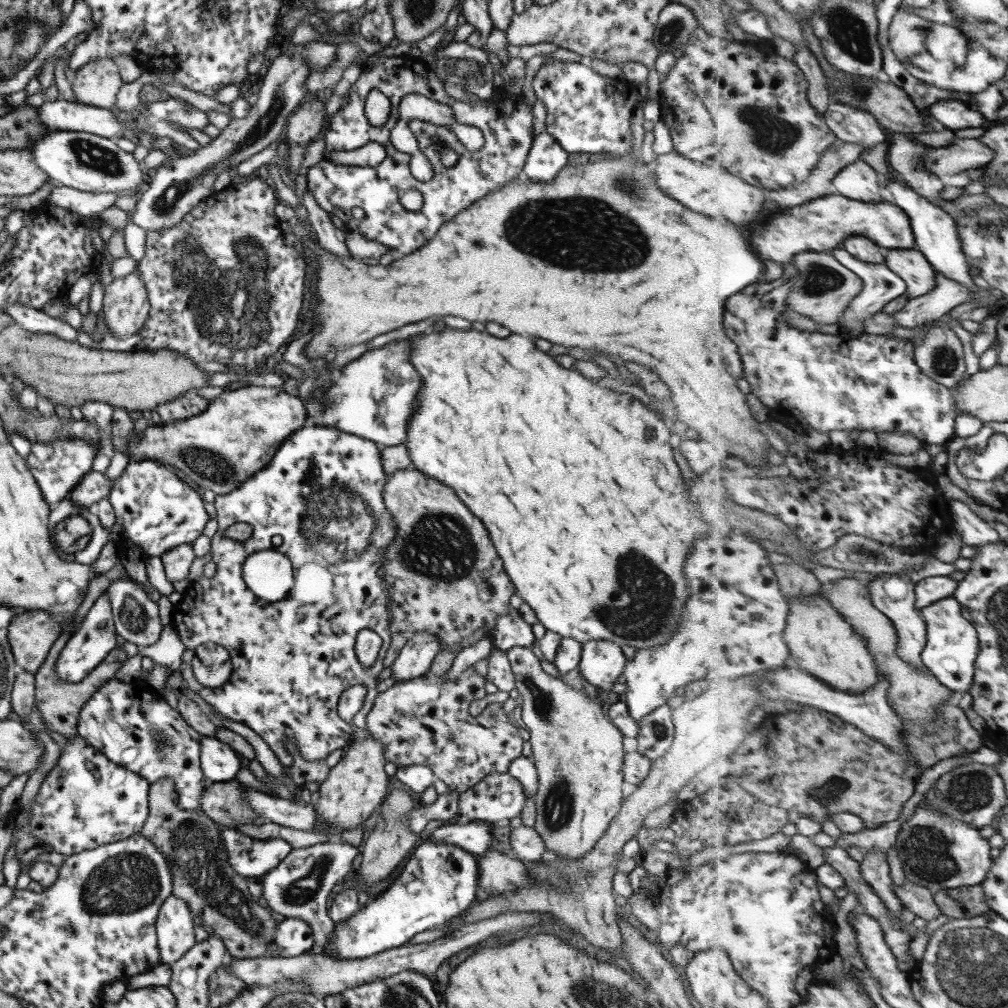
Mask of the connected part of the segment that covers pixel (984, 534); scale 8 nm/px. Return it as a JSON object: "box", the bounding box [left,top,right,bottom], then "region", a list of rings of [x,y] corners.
{"box":[948,498,1001,547],"region":[[[951,498],[948,504],[954,519],[954,529],[961,533],[965,545],[973,547],[1000,542],[1001,536],[994,525],[979,518],[965,502]]]}

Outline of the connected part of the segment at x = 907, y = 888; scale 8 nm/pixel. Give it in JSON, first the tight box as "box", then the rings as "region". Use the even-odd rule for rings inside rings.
{"box":[894,880,943,920],"region":[[[906,880],[906,884],[902,887],[894,886],[895,893],[899,899],[903,901],[905,908],[915,912],[917,916],[929,920],[937,920],[939,916],[943,916],[941,907],[934,899],[934,892],[929,888],[915,885]]]}

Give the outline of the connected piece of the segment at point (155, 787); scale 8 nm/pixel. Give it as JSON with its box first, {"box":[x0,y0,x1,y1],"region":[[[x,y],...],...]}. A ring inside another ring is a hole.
{"box":[139,776,278,959],"region":[[[169,776],[161,778],[153,784],[148,784],[148,816],[139,832],[153,847],[165,857],[169,864],[171,876],[171,895],[180,898],[192,916],[210,934],[218,937],[223,947],[233,959],[266,957],[266,945],[273,937],[278,918],[272,914],[260,901],[247,892],[246,878],[237,875],[227,861],[227,854],[222,840],[221,826],[211,821],[205,813],[198,815],[193,811],[179,810],[171,799],[174,791],[173,780]]]}

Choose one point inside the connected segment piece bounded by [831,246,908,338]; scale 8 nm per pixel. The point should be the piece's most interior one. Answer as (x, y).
(882, 285)

